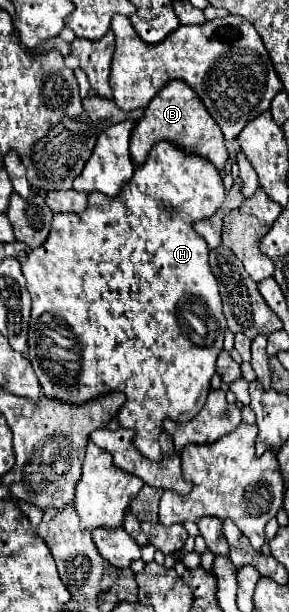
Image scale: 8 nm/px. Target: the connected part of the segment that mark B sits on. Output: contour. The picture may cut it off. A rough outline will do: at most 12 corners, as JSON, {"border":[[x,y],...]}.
{"border":[[169,82],[131,130],[135,166],[171,142],[223,170],[221,128],[185,82]]}

